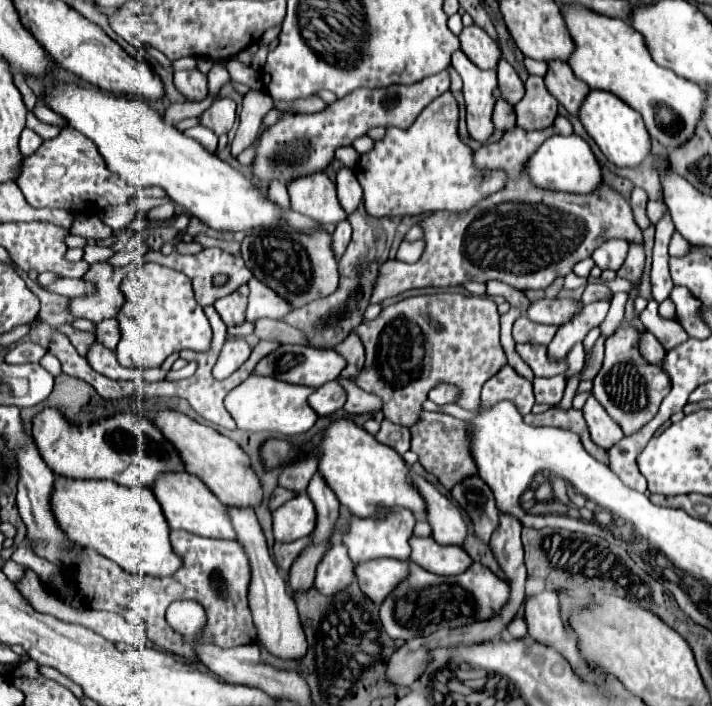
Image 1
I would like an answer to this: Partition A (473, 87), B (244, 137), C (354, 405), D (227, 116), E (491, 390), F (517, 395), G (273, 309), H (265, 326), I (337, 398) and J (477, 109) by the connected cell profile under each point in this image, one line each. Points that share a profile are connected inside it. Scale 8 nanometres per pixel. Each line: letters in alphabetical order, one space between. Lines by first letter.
A J
B
C
D
E F
G
H
I

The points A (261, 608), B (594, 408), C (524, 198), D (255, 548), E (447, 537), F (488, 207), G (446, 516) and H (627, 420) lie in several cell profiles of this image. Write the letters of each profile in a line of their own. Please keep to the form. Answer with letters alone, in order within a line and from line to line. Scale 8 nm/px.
A D
B
C F
E G
H

